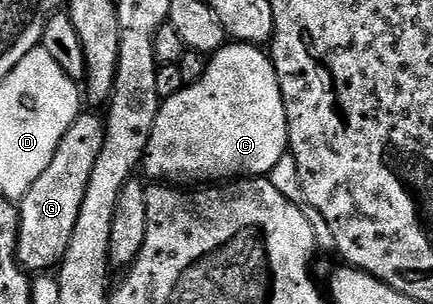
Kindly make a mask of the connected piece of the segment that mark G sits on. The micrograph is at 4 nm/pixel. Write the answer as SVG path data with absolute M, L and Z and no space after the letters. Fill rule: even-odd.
M79 114L68 133L64 133L48 169L36 177L32 189L20 201L18 261L27 272L46 273L49 267L57 268L68 249L68 241L72 241L72 229L76 229L76 217L80 217L80 207L84 205L88 183L106 137L106 119L86 114Z

